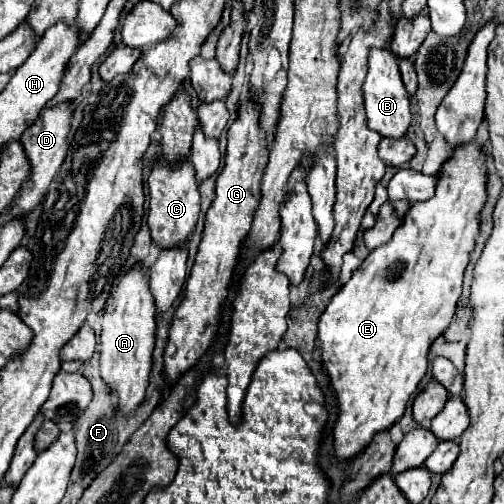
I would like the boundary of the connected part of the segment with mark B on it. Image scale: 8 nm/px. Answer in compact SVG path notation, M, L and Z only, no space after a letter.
M376 47L370 49L368 75L366 75L362 91L364 91L368 127L372 131L378 131L382 137L402 139L410 127L410 121L412 121L410 95L404 87L400 73L398 73L398 57L390 49L376 49Z

